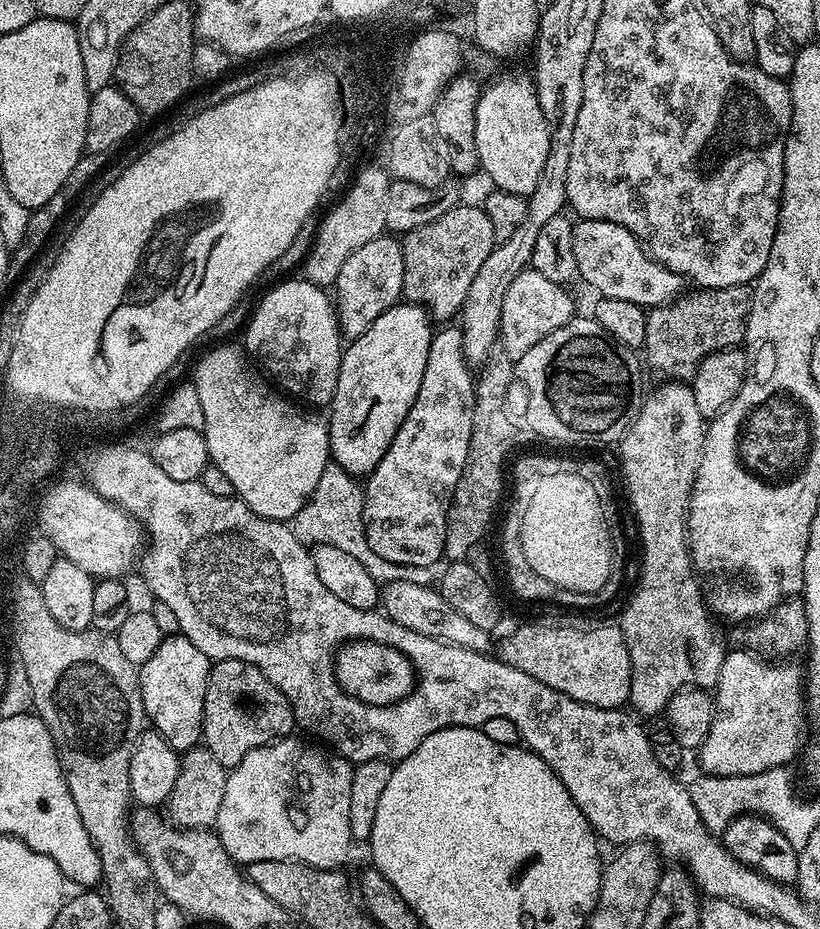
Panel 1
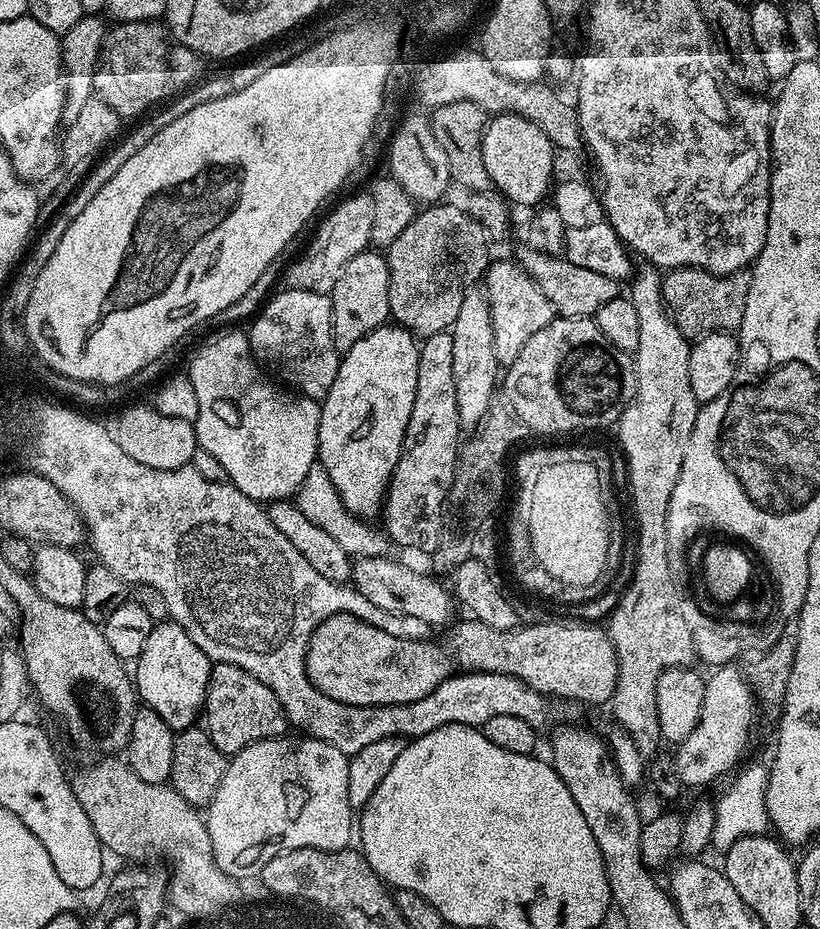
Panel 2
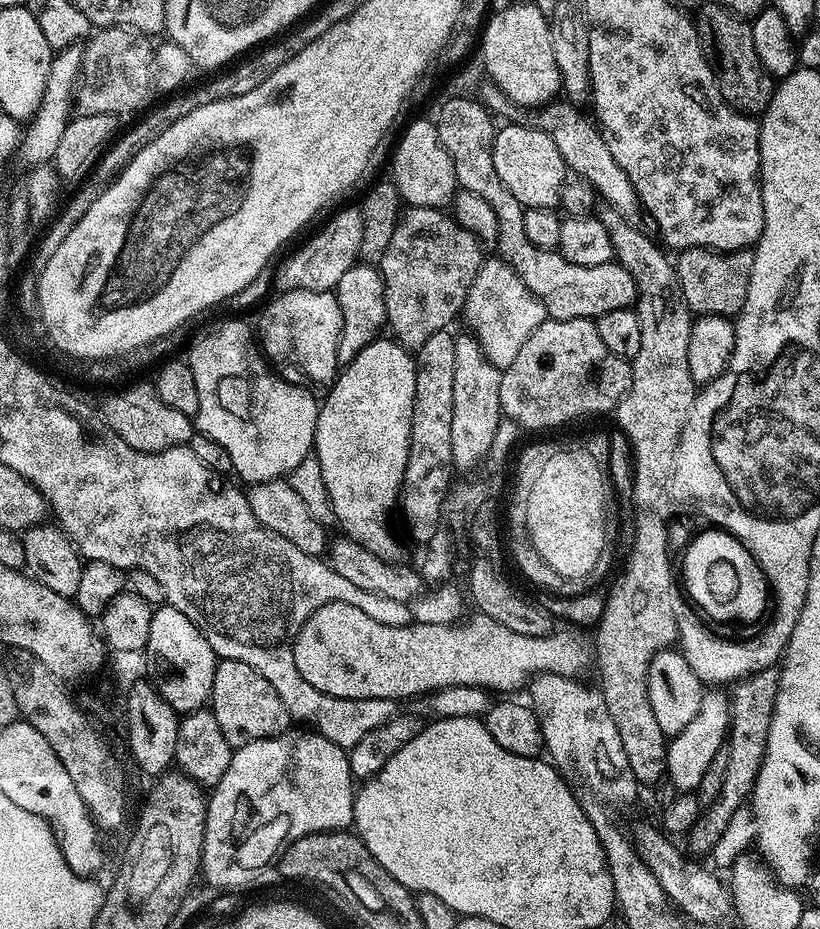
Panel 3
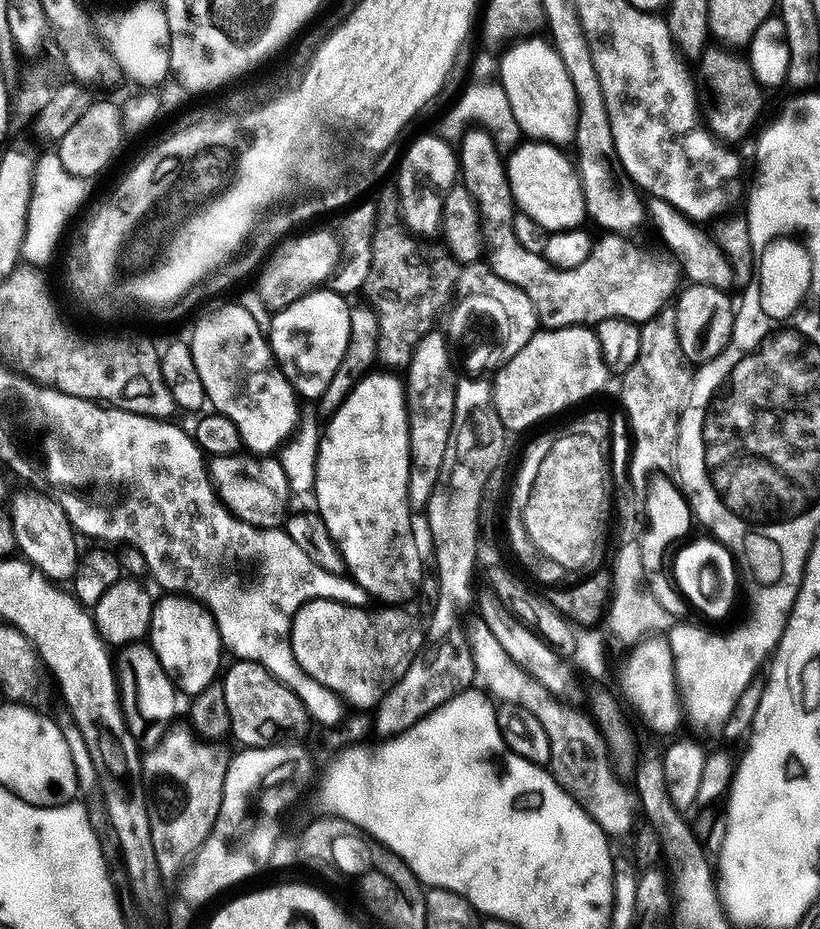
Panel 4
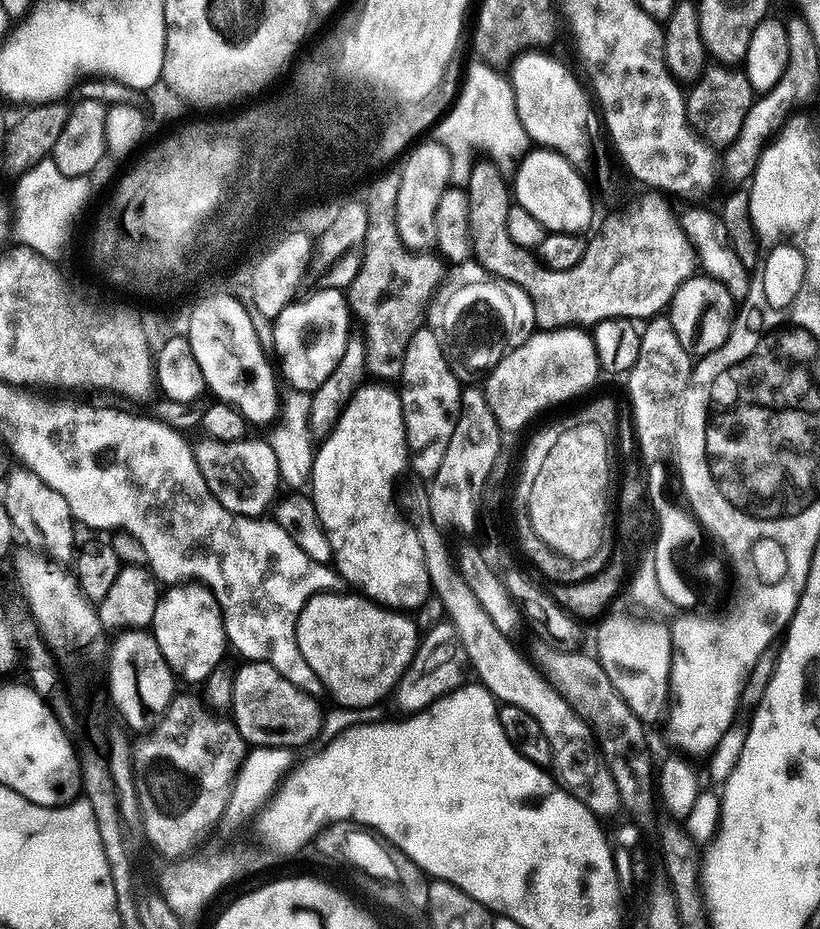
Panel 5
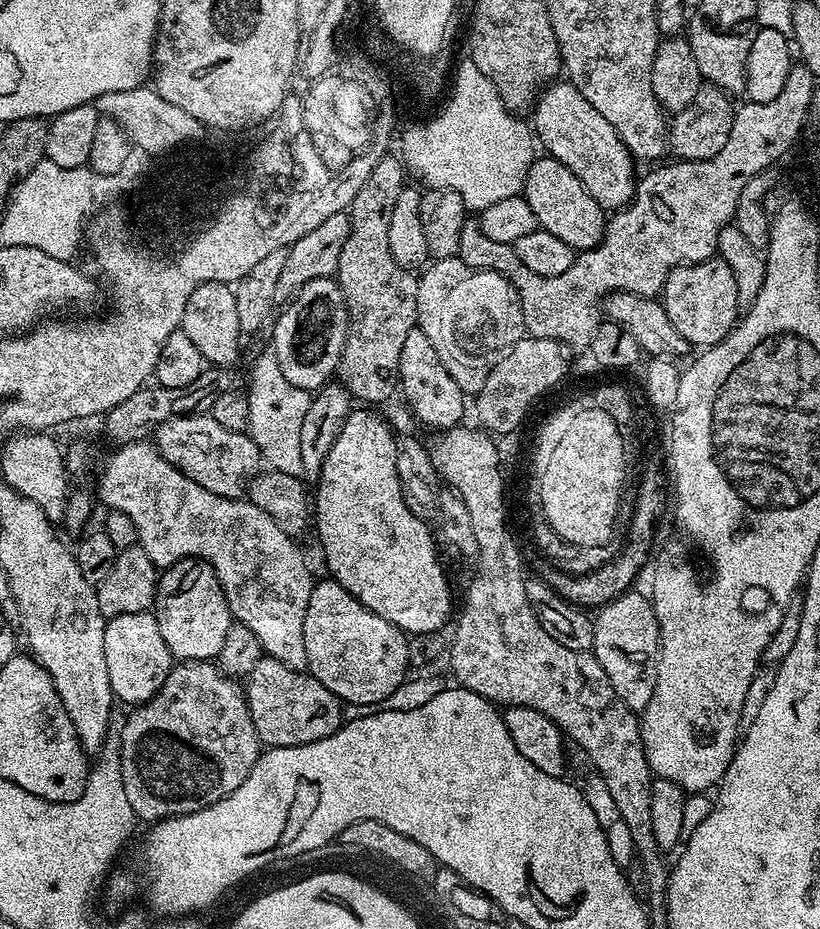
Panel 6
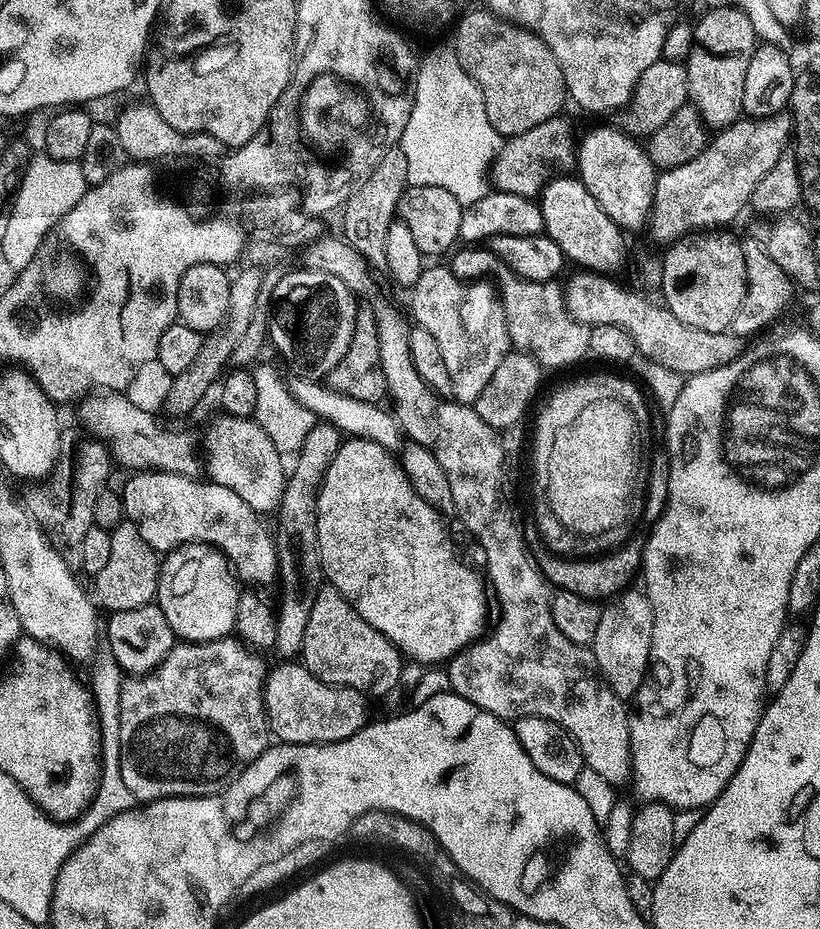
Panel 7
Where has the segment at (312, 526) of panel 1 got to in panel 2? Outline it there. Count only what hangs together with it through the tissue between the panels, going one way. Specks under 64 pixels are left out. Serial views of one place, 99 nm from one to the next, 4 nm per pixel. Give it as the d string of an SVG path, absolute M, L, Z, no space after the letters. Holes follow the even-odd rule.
M319 462L312 465L310 474L306 474L306 478L302 480L302 486L296 491L294 502L298 510L302 510L302 514L306 514L310 522L314 522L314 526L326 530L326 534L330 534L330 538L334 538L334 542L338 542L338 546L342 546L342 550L346 550L353 558L377 556L413 566L423 565L423 560L425 563L425 553L414 550L410 546L392 543L387 535L379 531L376 533L369 521L361 520L360 517L353 515L353 512L344 504L334 482L330 480L330 474L326 474L326 470Z

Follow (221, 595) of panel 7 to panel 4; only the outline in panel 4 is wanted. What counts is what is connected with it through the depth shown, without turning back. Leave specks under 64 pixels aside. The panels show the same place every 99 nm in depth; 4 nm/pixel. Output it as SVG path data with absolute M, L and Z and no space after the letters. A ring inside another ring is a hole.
M164 594L153 603L152 621L148 627L147 643L152 645L154 654L161 667L164 668L169 679L185 697L197 696L202 690L206 690L217 679L221 671L220 652L222 645L220 635L216 629L216 619L208 612L208 609L199 600L193 600L183 594Z

